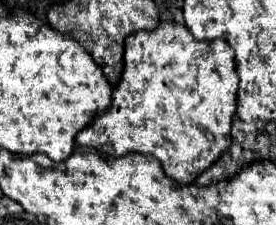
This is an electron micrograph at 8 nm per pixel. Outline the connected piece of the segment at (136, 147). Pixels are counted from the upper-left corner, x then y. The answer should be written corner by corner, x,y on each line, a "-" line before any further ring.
160,22
156,30
140,30
126,38
124,72
114,88
110,112
100,114
88,128
84,128
76,136
76,142
114,158
132,152
154,156
162,164
168,178
178,184
192,184
198,174
218,162
218,158
232,146
230,126
238,104
236,92
238,74
234,52
224,40
214,40
210,44
198,42
186,26
176,22

